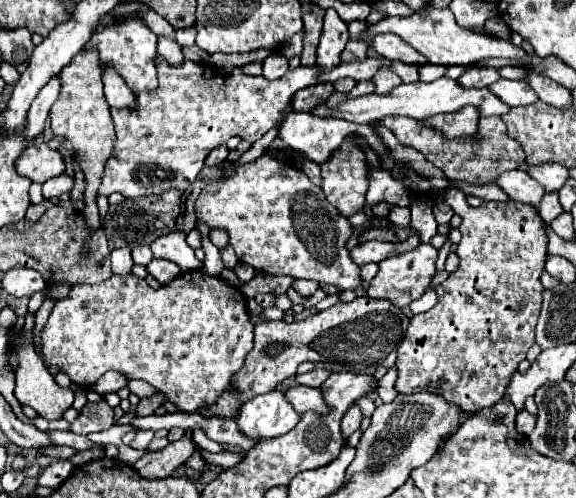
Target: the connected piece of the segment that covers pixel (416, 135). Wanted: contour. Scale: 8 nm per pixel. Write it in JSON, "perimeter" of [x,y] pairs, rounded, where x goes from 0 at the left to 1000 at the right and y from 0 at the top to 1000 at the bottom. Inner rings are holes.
{"perimeter":[[[668,235],[658,243],[665,255],[679,259],[682,271],[700,287],[714,291],[738,311],[755,335],[762,335],[776,359],[804,363],[818,371],[849,371],[859,367],[863,355],[877,343],[901,339],[911,327],[911,307],[905,291],[880,271],[880,255],[870,235],[835,235],[832,243],[832,279],[821,283],[773,283],[773,275],[759,275],[752,259],[731,259],[731,247],[714,235]]]}

